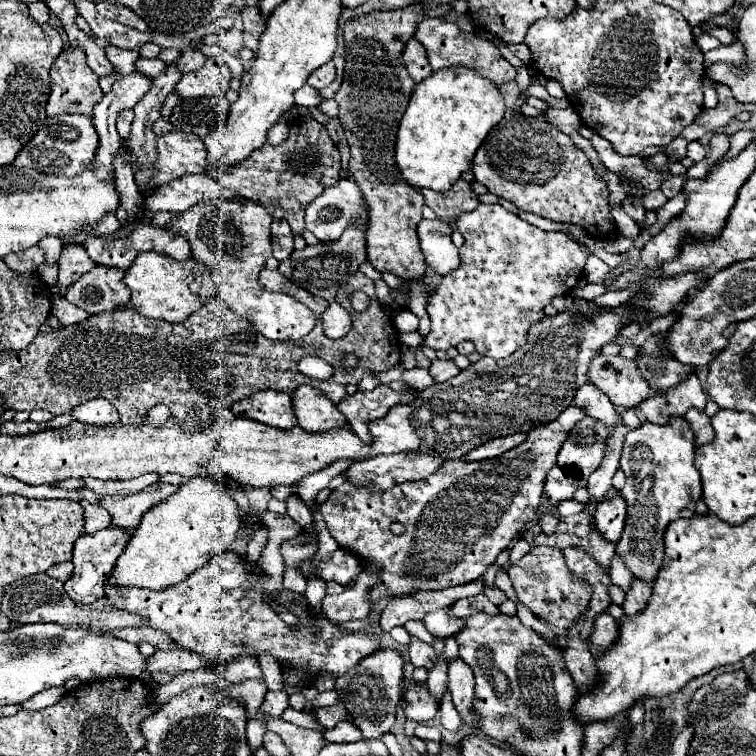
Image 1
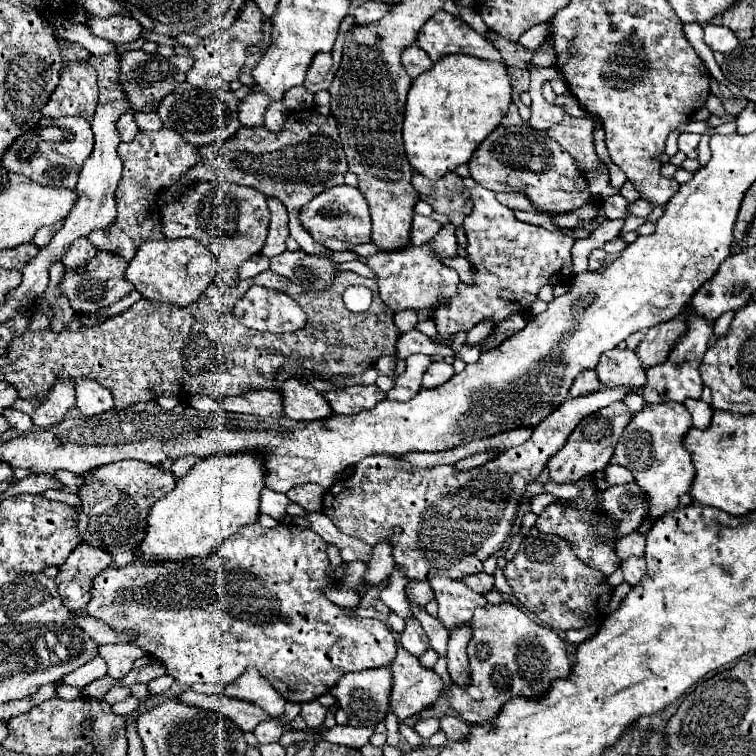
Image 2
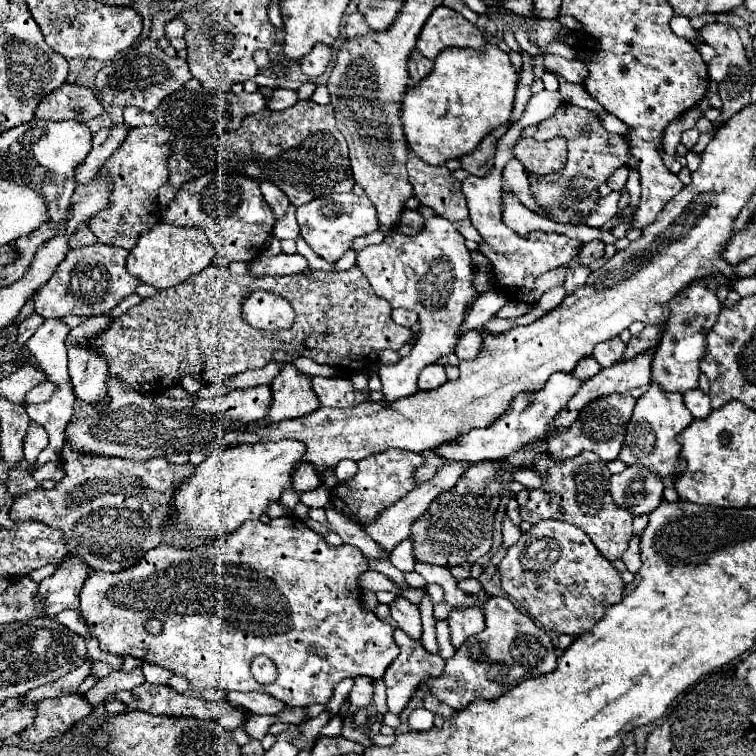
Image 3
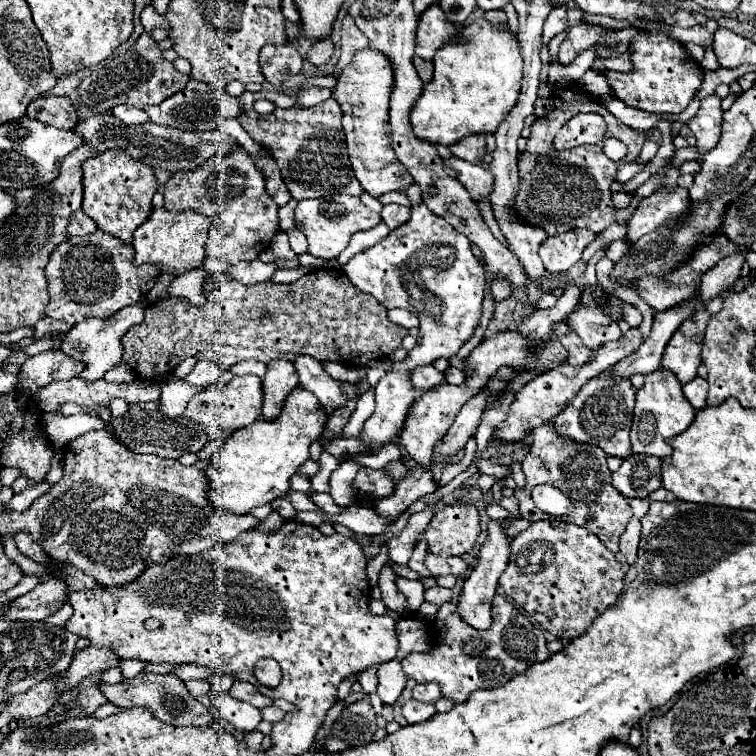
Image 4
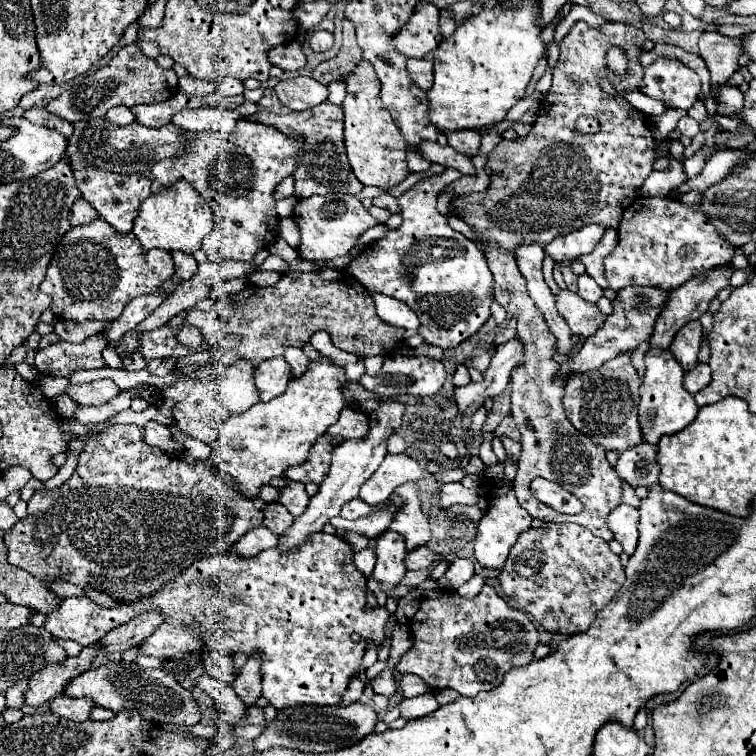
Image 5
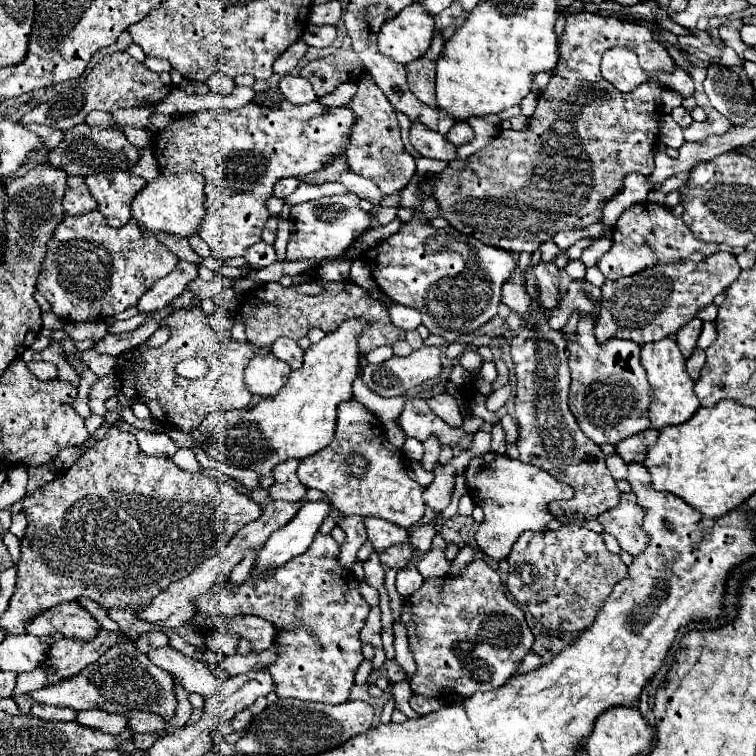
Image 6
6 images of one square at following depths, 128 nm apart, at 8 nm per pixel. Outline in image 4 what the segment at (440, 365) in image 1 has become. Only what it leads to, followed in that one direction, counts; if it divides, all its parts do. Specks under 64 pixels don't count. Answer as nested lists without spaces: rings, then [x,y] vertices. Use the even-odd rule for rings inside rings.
[[[420,366],[412,372],[412,384],[418,390],[432,390],[444,380],[444,374],[438,372],[434,366]]]

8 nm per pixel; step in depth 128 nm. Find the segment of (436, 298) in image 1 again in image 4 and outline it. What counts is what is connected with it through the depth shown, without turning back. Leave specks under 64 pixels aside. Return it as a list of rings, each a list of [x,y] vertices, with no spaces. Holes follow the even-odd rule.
[[[456,158],[446,160],[446,164],[456,170],[456,174],[458,174],[456,178],[462,182],[462,186],[468,190],[468,194],[472,196],[472,200],[476,204],[482,198],[488,198],[492,194],[494,178],[486,168],[474,166],[474,164],[468,164],[466,160],[456,160]],[[570,230],[564,234],[556,234],[556,236],[548,236],[542,244],[540,244],[540,258],[544,262],[544,268],[552,274],[556,272],[566,272],[570,266],[574,266],[584,248],[596,240],[594,232],[588,230]]]

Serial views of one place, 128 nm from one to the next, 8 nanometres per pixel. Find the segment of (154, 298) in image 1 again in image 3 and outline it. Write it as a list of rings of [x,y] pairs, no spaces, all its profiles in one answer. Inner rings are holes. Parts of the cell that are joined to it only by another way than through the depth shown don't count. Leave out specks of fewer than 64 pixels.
[[[160,222],[156,224],[156,228],[140,236],[136,248],[130,250],[128,272],[144,284],[164,290],[184,282],[192,274],[200,274],[208,264],[212,264],[212,256],[214,248],[212,244],[208,244],[204,232],[200,232],[198,228],[176,228]]]

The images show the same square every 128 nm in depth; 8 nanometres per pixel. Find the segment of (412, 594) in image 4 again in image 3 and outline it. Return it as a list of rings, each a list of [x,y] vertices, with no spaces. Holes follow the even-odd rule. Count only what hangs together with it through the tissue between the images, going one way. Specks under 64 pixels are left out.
[[[366,570],[360,580],[358,580],[360,588],[362,590],[370,590],[374,593],[379,591],[388,591],[388,592],[398,592],[400,594],[400,588],[394,586],[386,576],[380,574],[380,572],[372,572],[372,570]]]

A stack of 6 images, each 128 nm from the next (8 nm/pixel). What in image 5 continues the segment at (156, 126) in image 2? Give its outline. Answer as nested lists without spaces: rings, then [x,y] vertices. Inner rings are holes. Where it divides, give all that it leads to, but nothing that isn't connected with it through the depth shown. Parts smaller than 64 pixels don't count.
[[[126,106],[112,108],[110,112],[106,112],[106,116],[108,116],[110,120],[114,120],[118,126],[124,126],[124,124],[132,124],[132,122],[136,122],[134,112],[132,112],[130,108],[126,108]]]

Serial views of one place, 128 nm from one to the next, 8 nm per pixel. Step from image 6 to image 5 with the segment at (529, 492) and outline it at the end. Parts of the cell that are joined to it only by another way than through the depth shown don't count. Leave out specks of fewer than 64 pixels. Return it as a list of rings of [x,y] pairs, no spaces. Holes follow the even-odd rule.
[[[544,478],[532,482],[532,494],[542,504],[546,504],[562,514],[578,514],[582,510],[582,504],[580,504],[580,500],[576,500],[576,496],[572,496],[570,492],[566,492],[558,484],[544,480]],[[488,482],[488,510],[482,516],[480,524],[478,524],[478,534],[476,534],[476,540],[474,540],[474,556],[476,556],[476,560],[482,568],[502,570],[504,562],[510,554],[510,548],[518,540],[518,536],[524,530],[530,528],[532,518],[526,510],[522,510],[522,506],[518,504],[514,492],[506,494],[506,496],[496,496],[490,486],[492,486],[492,482]]]

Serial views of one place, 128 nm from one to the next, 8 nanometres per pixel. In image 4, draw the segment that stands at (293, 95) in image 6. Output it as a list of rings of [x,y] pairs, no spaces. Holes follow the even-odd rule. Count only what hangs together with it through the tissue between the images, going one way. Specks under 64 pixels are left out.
[[[312,86],[312,88],[306,88],[306,90],[298,92],[298,106],[302,106],[302,108],[312,108],[312,106],[320,104],[322,100],[328,100],[330,96],[332,96],[332,90]]]

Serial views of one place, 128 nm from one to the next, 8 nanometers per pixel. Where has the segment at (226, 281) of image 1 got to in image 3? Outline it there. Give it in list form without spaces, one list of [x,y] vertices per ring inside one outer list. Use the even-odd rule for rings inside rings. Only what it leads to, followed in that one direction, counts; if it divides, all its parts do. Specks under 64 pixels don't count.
[[[204,174],[196,180],[190,180],[188,184],[184,184],[184,188],[180,188],[176,198],[164,210],[164,222],[174,224],[174,226],[196,226],[196,228],[200,228],[216,250],[214,266],[228,268],[234,260],[258,258],[264,250],[266,240],[272,236],[272,228],[274,228],[276,220],[274,220],[268,204],[264,204],[264,198],[260,194],[260,186],[254,180],[248,180],[246,176],[232,176],[232,174],[224,174],[216,180],[216,174]],[[255,291],[242,302],[242,316],[246,322],[262,322],[252,324],[252,328],[260,330],[284,330],[294,324],[296,312],[290,302],[272,292]]]

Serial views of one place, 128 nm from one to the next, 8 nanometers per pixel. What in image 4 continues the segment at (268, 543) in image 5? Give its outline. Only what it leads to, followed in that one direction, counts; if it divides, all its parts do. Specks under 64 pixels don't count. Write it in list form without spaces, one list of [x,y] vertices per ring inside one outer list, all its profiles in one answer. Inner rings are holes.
[[[272,510],[272,512],[268,514],[268,518],[260,522],[260,530],[264,530],[264,532],[272,532],[272,530],[278,528],[278,524],[282,524],[282,522],[284,522],[284,520],[280,518],[280,514]]]

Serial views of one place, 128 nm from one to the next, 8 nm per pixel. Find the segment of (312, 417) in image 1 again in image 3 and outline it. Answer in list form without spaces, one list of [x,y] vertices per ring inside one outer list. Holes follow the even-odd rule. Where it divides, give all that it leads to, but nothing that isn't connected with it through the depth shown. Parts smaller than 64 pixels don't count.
[[[286,364],[274,378],[272,386],[272,408],[266,420],[278,422],[286,418],[300,418],[320,408],[320,400],[312,390],[310,376],[302,374],[296,366]]]

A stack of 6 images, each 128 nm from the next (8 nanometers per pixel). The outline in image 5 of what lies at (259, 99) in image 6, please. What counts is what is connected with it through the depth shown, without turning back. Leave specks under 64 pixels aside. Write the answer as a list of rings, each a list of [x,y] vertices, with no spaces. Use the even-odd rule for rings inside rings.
[[[272,88],[264,90],[262,100],[258,102],[260,110],[254,116],[248,116],[250,120],[256,120],[260,124],[266,126],[274,126],[280,132],[284,132],[286,136],[298,136],[302,138],[302,148],[298,152],[298,164],[294,170],[294,196],[296,198],[308,198],[314,194],[332,194],[332,192],[342,192],[342,194],[358,194],[364,184],[360,184],[360,180],[354,176],[348,158],[346,158],[346,150],[344,150],[344,114],[342,108],[332,104],[332,102],[324,102],[320,106],[316,106],[314,110],[304,110],[304,112],[292,112],[290,108],[284,108],[284,104],[280,104],[276,92]]]

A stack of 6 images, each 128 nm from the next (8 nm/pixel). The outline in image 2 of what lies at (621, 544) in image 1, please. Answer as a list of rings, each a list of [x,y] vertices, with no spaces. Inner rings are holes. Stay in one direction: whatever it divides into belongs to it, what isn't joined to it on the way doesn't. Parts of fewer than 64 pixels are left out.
[[[654,404],[638,412],[632,422],[624,428],[624,434],[618,442],[614,460],[620,466],[628,468],[634,476],[634,482],[640,486],[648,500],[646,520],[638,526],[640,534],[648,534],[654,520],[672,512],[680,504],[680,496],[690,492],[694,480],[694,466],[690,462],[690,452],[684,448],[682,440],[692,428],[692,418],[684,404]],[[674,406],[674,408],[672,408]]]

